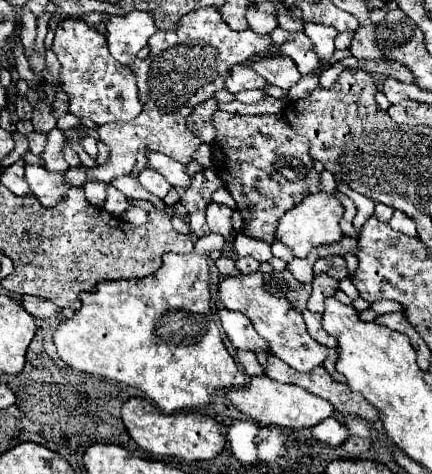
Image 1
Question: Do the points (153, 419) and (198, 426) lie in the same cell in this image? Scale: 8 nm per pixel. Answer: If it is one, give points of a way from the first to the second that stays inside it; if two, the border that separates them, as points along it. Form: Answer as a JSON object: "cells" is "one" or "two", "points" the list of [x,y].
{"cells":"one","points":[[174,432]]}

